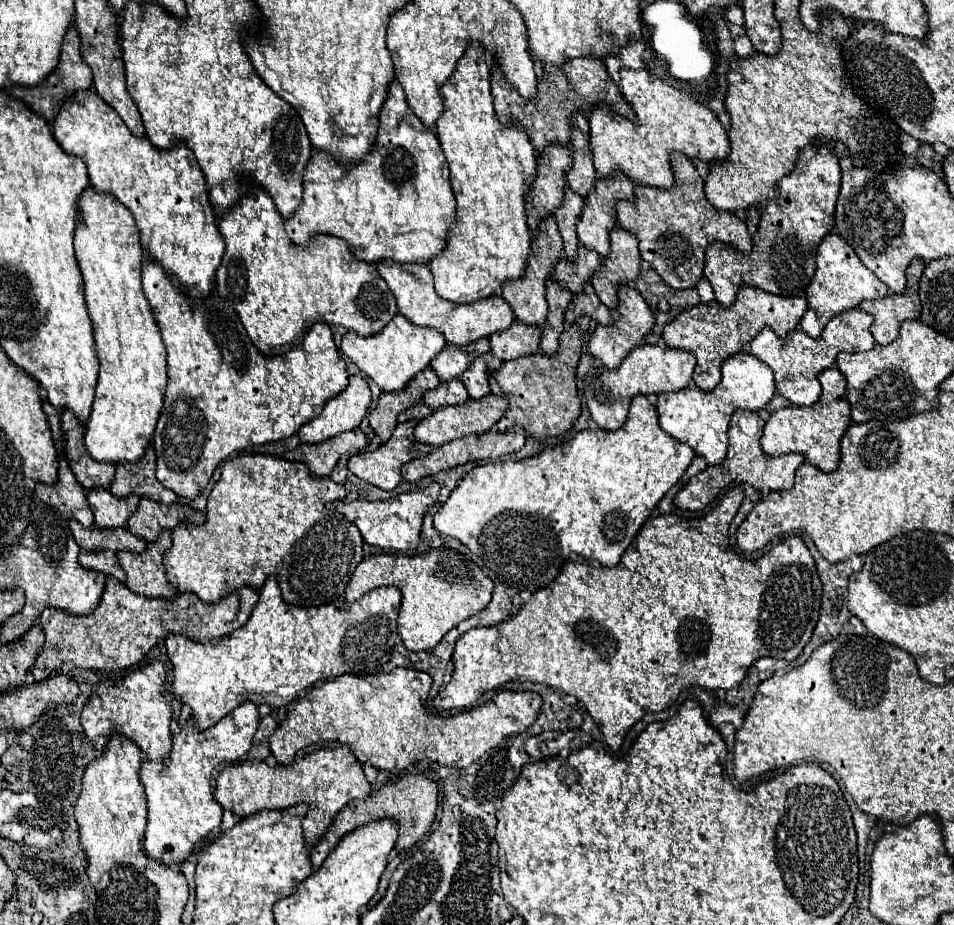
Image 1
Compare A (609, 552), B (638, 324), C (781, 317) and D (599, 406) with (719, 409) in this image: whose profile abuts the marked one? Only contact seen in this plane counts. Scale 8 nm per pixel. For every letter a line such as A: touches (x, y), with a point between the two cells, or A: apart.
A: touches (672, 435)
B: apart
C: touches (721, 372)
D: touches (673, 391)

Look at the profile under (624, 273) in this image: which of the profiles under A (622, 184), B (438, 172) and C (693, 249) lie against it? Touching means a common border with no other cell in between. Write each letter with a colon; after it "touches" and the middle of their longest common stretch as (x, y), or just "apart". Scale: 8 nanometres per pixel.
A: touches (609, 241)
B: apart
C: touches (635, 236)

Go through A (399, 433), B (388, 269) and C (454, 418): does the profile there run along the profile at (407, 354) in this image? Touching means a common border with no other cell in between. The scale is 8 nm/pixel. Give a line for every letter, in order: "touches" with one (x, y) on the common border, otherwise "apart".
A: apart
B: touches (423, 325)
C: apart

